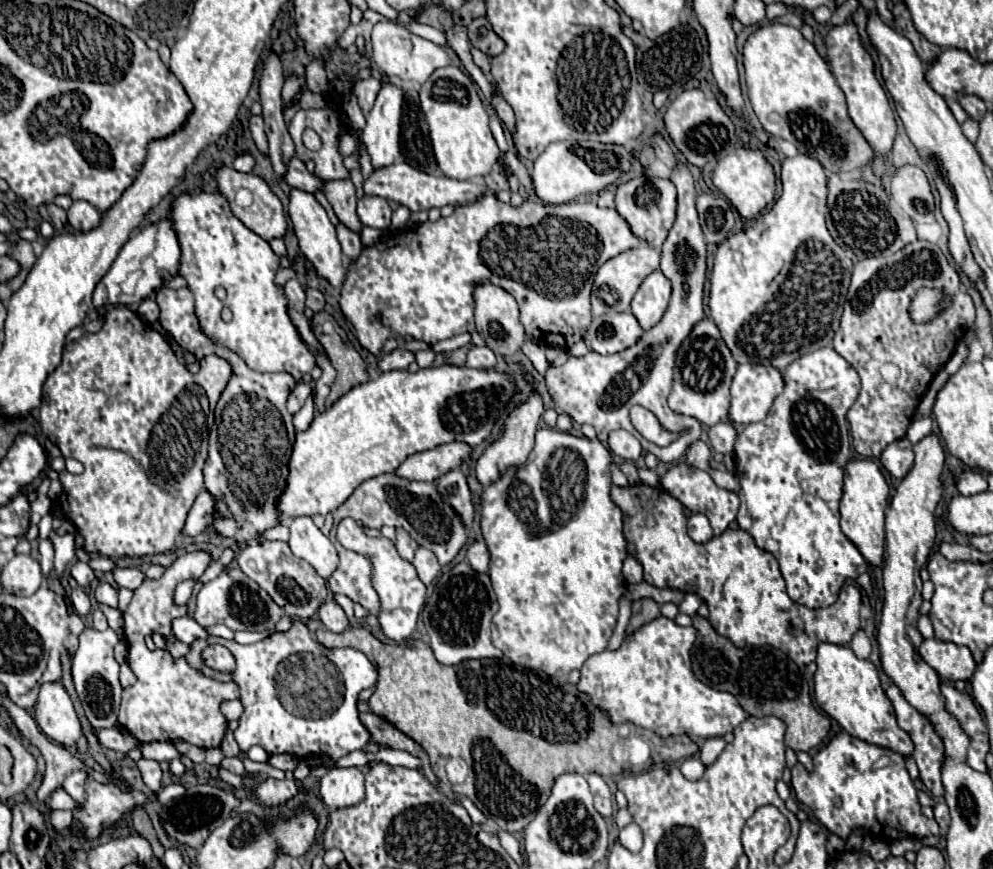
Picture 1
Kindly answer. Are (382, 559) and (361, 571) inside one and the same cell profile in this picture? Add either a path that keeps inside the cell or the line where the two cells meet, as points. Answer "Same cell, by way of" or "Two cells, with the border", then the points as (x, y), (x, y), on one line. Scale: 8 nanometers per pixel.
Two cells, with the border (337, 541), (341, 543), (343, 548), (364, 554), (372, 561), (373, 586), (380, 598), (380, 611), (378, 611), (376, 619)

